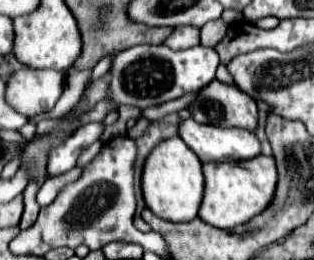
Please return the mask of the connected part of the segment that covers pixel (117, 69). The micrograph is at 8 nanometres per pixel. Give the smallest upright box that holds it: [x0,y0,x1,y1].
[111,46,219,108]

